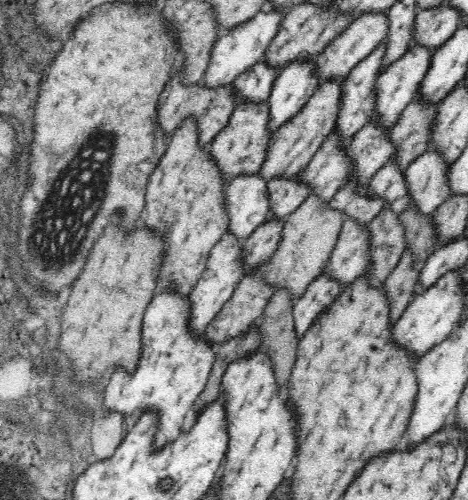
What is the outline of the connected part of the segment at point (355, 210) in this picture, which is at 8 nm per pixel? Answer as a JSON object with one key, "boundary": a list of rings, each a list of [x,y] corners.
{"boundary":[[[351,176],[343,186],[337,188],[331,204],[345,210],[347,216],[369,224],[387,202],[381,196],[367,194],[367,190],[369,184],[361,184],[359,176]]]}

